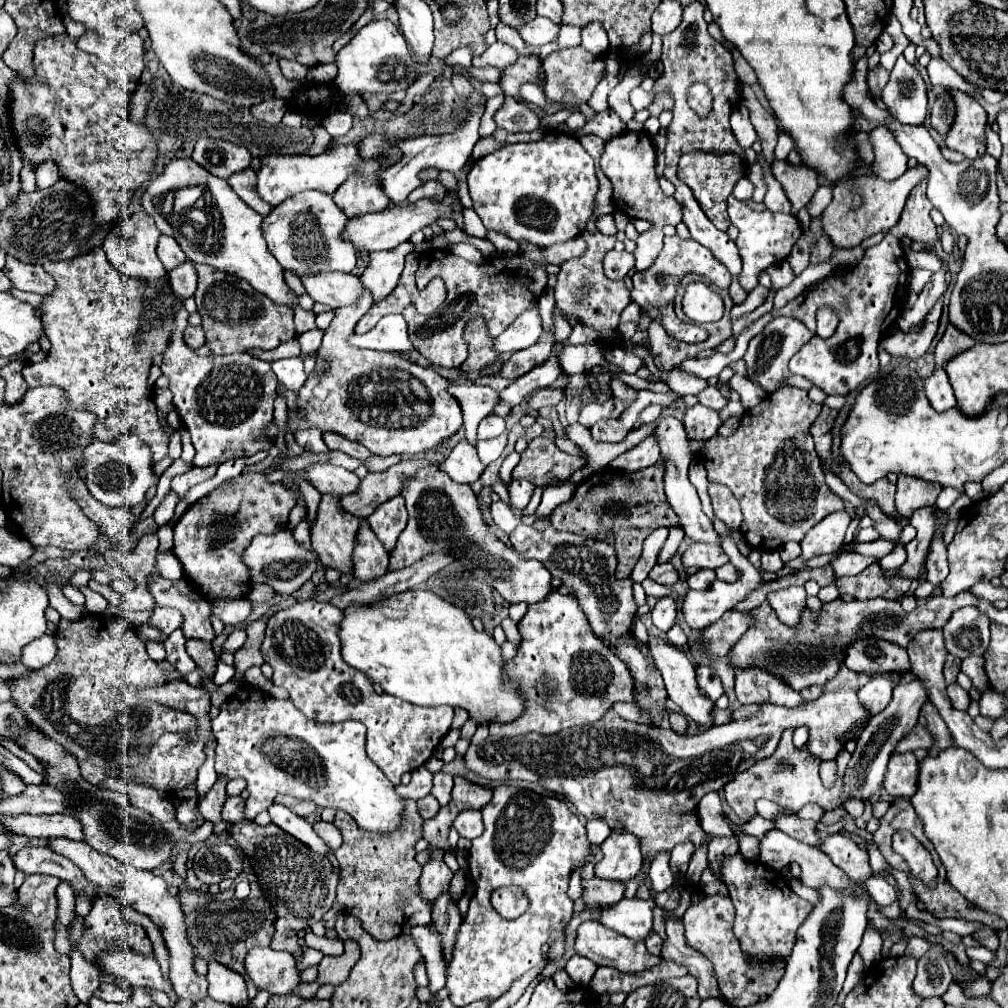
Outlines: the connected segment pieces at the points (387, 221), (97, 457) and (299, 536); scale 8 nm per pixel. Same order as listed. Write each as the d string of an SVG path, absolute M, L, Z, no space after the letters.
M447 192L447 198L445 198L443 204L423 198L423 200L417 200L415 204L393 206L393 208L387 208L383 212L371 212L371 214L353 216L345 224L345 238L353 244L353 248L357 252L375 252L375 250L391 250L391 248L399 246L401 242L407 242L413 232L423 230L425 226L431 226L437 216L447 216L447 218L455 220L460 229L464 229L463 214L461 212L455 214L451 204L453 204L453 192Z
M133 432L121 434L113 442L93 440L85 448L85 472L87 472L87 490L95 500L109 508L125 508L127 504L141 504L151 486L159 482L159 476L153 470L153 460L149 446Z
M303 516L303 520L297 524L293 536L295 536L295 540L297 540L301 546L311 548L311 544L309 544L309 518L307 518L307 516Z

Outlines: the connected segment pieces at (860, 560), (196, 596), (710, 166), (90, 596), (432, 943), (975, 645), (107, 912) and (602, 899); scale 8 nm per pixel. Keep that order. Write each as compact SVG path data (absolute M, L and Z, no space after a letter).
M839 552L831 560L831 568L835 570L835 576L841 578L841 576L859 574L859 572L863 572L873 562L877 562L877 560L869 558L869 556L861 556L861 554L855 554L855 552Z
M157 576L147 578L147 588L155 598L157 606L173 606L183 614L181 630L185 638L199 638L213 642L215 634L211 628L211 604L195 590L191 582L163 580Z
M685 154L679 160L679 178L693 190L695 200L699 202L699 206L703 208L703 212L707 214L707 218L719 228L719 230L727 230L729 228L729 216L727 216L727 198L735 186L735 182L747 172L747 164L743 158L735 156L735 154Z
M83 586L81 592L83 592L85 600L87 600L87 602L85 602L85 608L87 608L89 612L93 612L93 614L103 614L103 610L107 608L105 598L103 598L101 594L97 594L97 592L91 592L87 586Z
M415 926L413 938L417 948L421 950L427 966L429 976L429 988L431 992L437 992L445 986L445 956L441 948L441 934L433 926Z
M975 606L961 608L943 626L945 650L959 660L983 656L989 646L989 618Z
M97 898L97 900L93 900L91 912L85 916L83 938L79 940L79 950L83 952L83 956L87 960L95 962L97 954L105 946L123 946L123 950L135 950L135 952L143 952L143 954L153 954L151 952L151 942L147 938L145 928L141 928L137 924L131 924L131 922L125 922L121 908L123 908L123 904L119 900L115 900L115 898Z
M593 876L583 884L583 900L585 906L605 906L605 904L615 904L623 898L625 884L621 882L611 882L611 880L601 880Z

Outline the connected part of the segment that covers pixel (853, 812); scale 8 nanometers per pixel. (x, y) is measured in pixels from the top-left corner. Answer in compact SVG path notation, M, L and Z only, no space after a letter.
M851 798L845 802L844 807L853 819L860 817L863 814L865 803L859 798Z

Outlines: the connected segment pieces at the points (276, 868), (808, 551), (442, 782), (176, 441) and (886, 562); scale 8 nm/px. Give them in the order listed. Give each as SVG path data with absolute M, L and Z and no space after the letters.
M245 824L245 828L231 826L227 828L227 832L247 856L253 874L259 880L263 896L269 900L275 914L275 934L271 948L285 950L291 956L299 958L301 946L297 944L297 934L299 930L305 930L311 924L319 922L323 914L335 904L335 890L341 874L333 872L333 866L325 856L317 856L317 852L305 848L305 844L301 844L275 824Z
M843 510L843 512L833 512L825 520L821 520L821 524L815 524L801 540L801 558L809 560L813 556L837 552L843 546L849 522L851 514Z
M437 772L433 774L433 788L431 794L439 800L441 806L445 806L451 798L451 788L453 788L453 776L447 772Z
M175 430L171 436L169 436L169 456L173 460L177 460L181 456L181 434L179 430Z
M895 544L894 549L879 561L881 568L889 570L903 565L907 559L907 553L904 548L905 545L903 544Z

